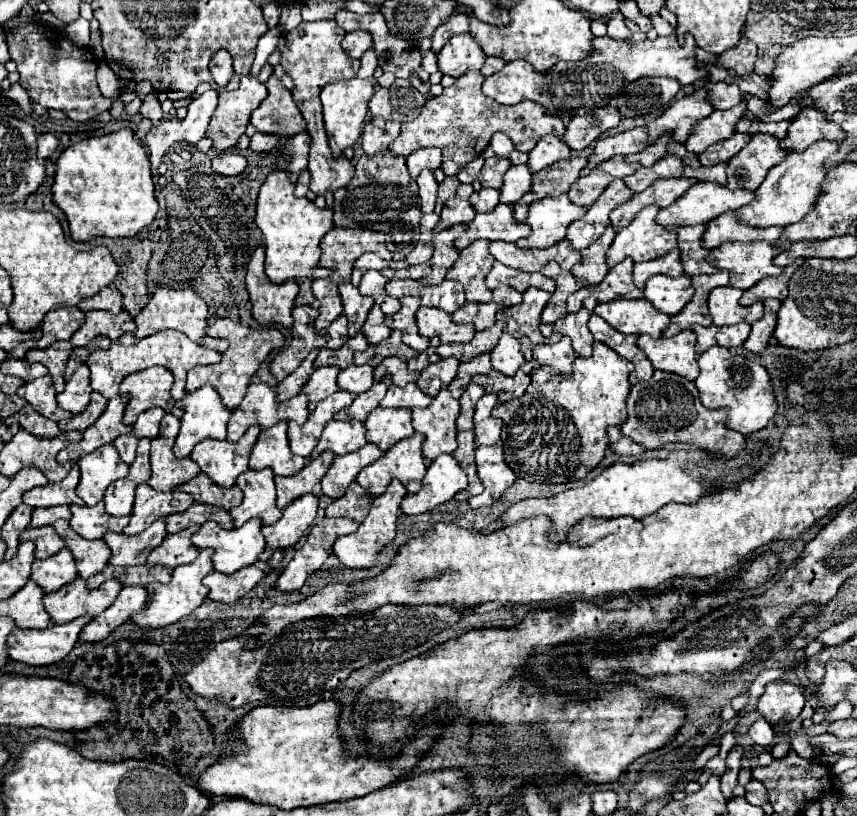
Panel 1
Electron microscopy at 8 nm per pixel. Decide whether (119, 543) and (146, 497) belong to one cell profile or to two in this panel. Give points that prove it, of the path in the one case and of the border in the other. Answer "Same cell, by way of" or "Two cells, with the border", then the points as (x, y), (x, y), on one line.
Two cells, with the border (123, 533), (127, 536), (134, 536), (143, 533), (155, 520), (159, 518), (165, 519)

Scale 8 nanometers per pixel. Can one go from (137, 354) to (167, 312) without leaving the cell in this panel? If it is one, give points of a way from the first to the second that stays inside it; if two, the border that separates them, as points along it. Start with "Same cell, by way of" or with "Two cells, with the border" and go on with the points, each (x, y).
Two cells, with the border (119, 342), (125, 346), (132, 346), (139, 342), (139, 340), (152, 336), (157, 332), (176, 330), (177, 332), (182, 332), (193, 342), (209, 348)

